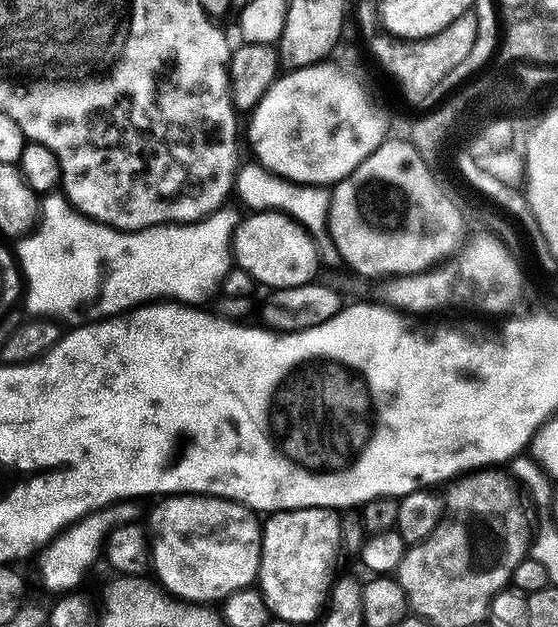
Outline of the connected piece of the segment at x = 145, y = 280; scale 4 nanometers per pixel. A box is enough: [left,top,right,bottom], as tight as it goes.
[16,194,240,321]

